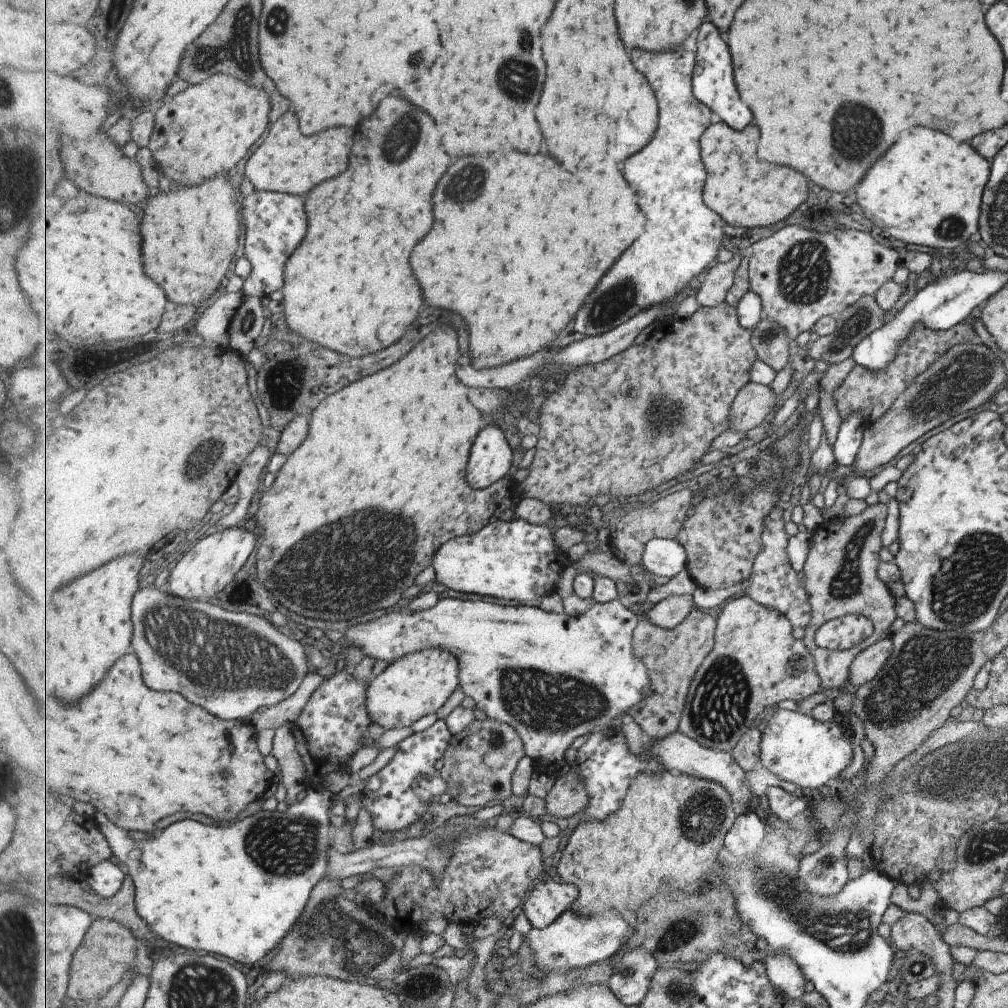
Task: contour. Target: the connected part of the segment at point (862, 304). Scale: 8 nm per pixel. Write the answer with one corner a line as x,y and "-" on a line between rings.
863,296
858,302
851,304
850,307
846,307
836,316
837,325
834,332
819,337
811,344
811,348
806,350
806,355
813,358
815,361
824,360
824,362
828,364
846,360
846,358
850,358
856,345
860,344
863,338
866,338
866,336
882,327
888,318
889,314
878,306
874,296

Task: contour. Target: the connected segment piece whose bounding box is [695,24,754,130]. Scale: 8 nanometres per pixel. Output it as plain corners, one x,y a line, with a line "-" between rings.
704,24
699,29
697,40
698,63
695,70
695,93
704,104
707,104
715,113
718,112
732,128
746,130
754,122
752,108
742,100
738,92
738,82
734,74
734,58
730,44
724,40
722,32
716,24

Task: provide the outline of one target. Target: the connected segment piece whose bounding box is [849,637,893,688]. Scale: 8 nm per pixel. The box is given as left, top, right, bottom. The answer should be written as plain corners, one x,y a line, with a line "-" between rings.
890,637
879,640
859,652
859,656
851,664
849,685
858,688
870,682
881,671
892,653
893,640

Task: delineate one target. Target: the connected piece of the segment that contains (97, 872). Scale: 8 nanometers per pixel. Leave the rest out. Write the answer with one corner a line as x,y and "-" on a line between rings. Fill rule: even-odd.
116,858
108,859
98,863
92,867
90,876
86,878
86,882
104,898
112,898
116,896
124,886
126,874
120,868
120,864

